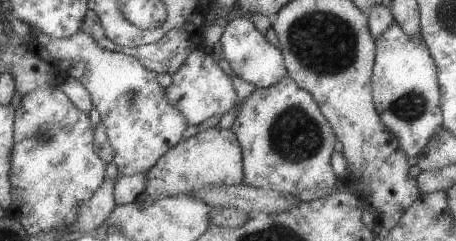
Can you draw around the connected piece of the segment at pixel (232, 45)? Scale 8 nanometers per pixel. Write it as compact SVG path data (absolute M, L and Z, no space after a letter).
M248 16L233 18L227 22L219 40L223 59L228 63L230 70L243 81L259 88L267 88L280 83L285 76L281 52L265 40L265 34L259 32Z

